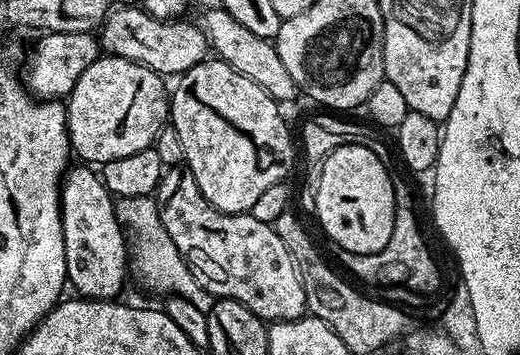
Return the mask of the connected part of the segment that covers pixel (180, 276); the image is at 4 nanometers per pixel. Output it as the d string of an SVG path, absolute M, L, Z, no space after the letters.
M154 197L119 198L115 203L115 215L124 231L129 232L129 270L133 278L143 286L152 282L156 292L162 296L178 296L202 310L211 309L217 300L215 295L201 288L189 272L185 260L177 252L177 244L173 244L169 232L165 232L161 224Z

